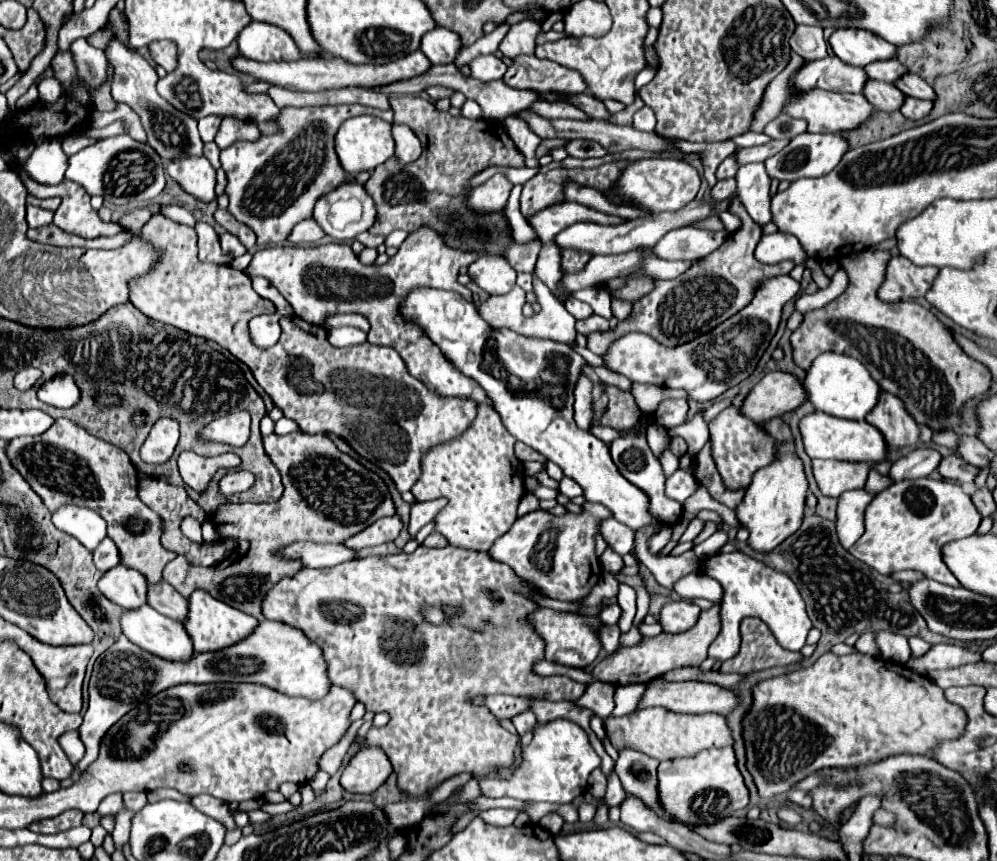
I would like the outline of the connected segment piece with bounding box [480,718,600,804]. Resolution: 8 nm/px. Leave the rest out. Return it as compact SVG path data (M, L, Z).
M552 720L534 728L534 738L522 748L518 772L514 768L508 780L480 780L484 796L490 798L518 798L522 802L556 802L568 804L588 788L588 776L600 766L600 758L594 752L588 734L570 720Z

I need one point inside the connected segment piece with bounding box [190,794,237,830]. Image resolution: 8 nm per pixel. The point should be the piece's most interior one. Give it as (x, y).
(207, 804)

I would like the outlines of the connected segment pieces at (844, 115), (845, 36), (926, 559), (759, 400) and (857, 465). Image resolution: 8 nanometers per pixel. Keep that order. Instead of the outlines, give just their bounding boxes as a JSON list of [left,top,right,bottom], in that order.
[[784,90,874,134],[828,28,896,66],[848,478,980,586],[742,372,808,426],[812,460,870,498]]

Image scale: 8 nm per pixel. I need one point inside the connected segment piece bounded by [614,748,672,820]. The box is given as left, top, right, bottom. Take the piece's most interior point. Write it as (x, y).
(637, 772)

